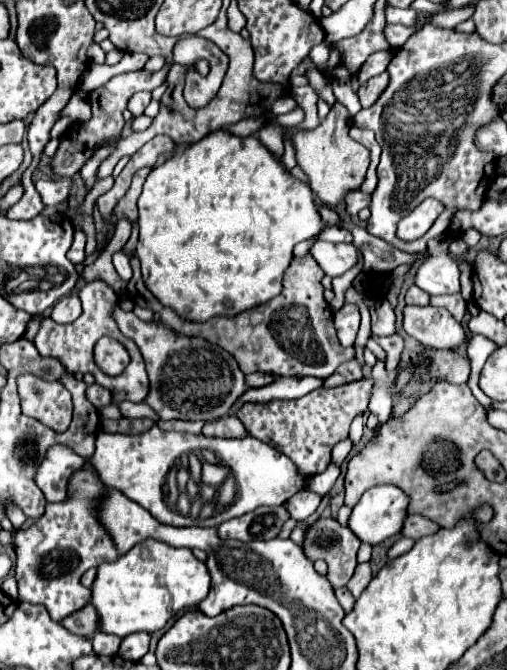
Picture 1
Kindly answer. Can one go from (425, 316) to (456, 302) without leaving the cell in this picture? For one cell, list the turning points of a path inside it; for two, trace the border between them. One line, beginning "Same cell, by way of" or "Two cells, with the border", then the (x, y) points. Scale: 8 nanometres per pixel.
Two cells, with the border (430, 304), (433, 307), (442, 307), (447, 309), (447, 311), (451, 315), (453, 315), (453, 317), (459, 322)

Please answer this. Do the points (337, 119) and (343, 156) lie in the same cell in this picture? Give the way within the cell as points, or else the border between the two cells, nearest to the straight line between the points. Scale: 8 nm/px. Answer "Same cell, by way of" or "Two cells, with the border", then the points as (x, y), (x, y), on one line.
Same cell, by way of (338, 138)

